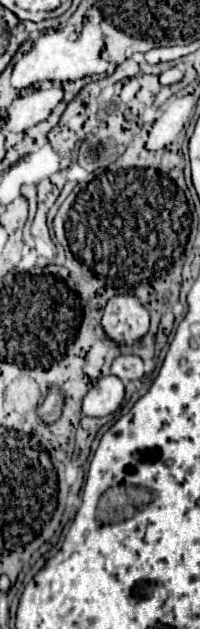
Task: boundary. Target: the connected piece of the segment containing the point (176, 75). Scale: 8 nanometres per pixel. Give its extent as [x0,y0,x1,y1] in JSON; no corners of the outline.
[159,67,183,85]

